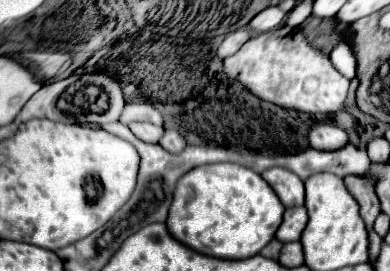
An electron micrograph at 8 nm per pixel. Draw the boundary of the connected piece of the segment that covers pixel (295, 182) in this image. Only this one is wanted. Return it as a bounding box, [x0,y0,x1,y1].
[262,167,304,207]

